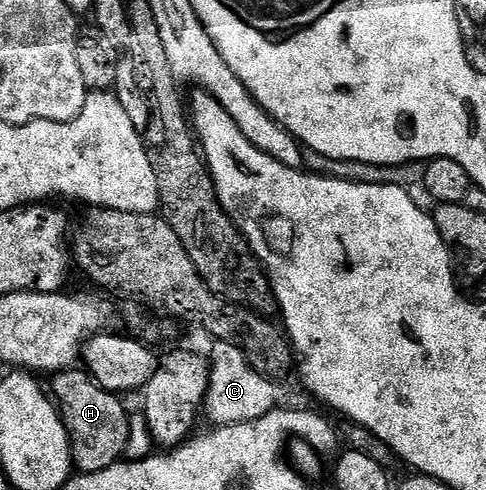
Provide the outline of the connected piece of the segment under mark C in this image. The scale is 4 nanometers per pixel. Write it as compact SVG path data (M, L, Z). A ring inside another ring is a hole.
M214 341L211 346L212 351L208 353L209 389L206 392L204 406L205 416L207 413L211 424L220 426L251 422L277 408L279 402L275 387L277 384L258 369L254 369L238 345L230 341Z

